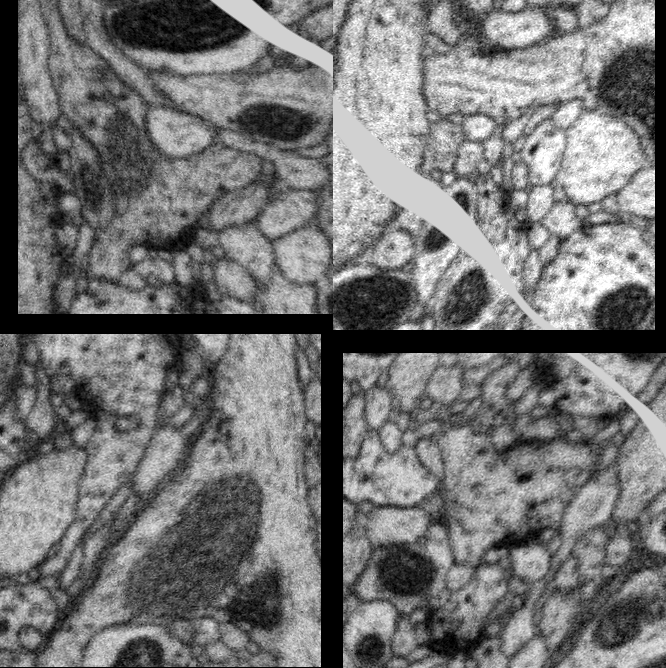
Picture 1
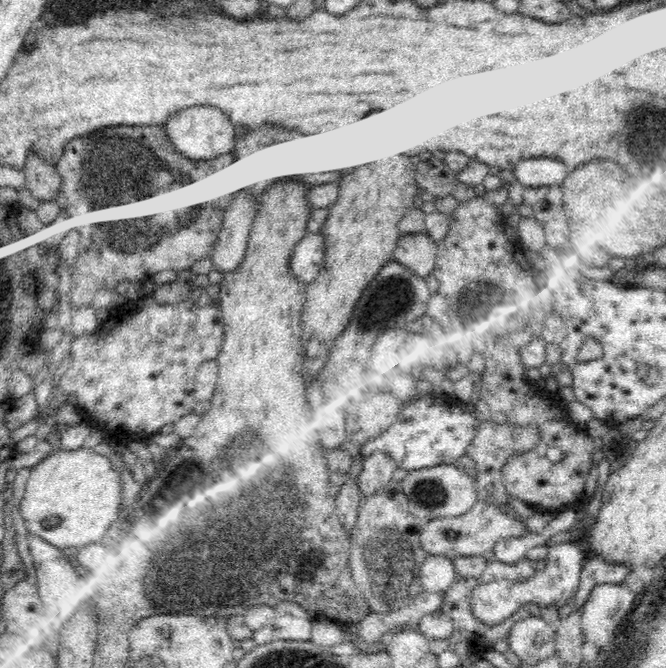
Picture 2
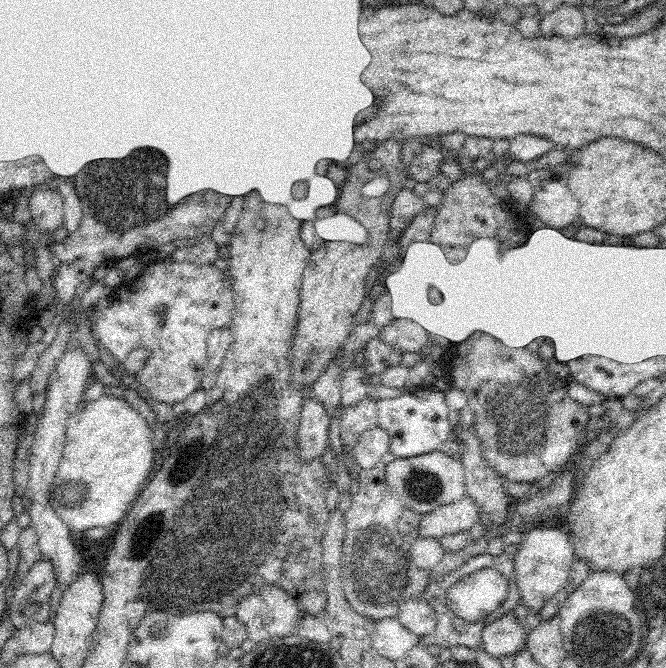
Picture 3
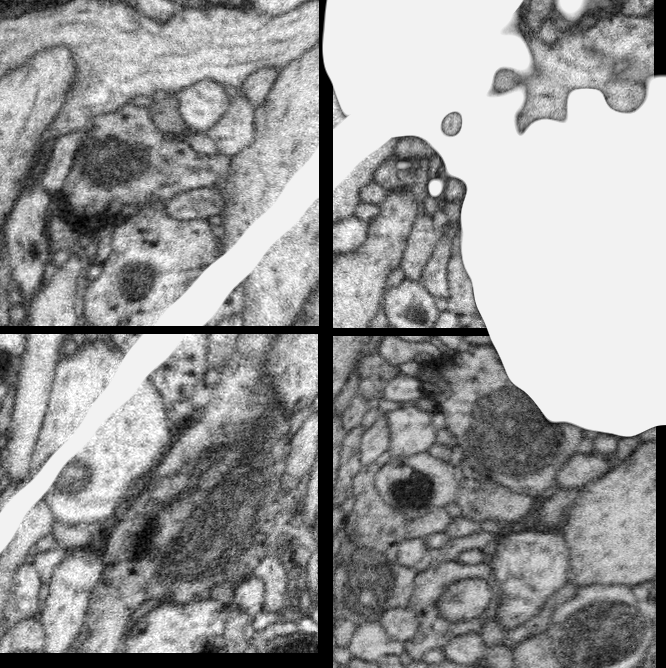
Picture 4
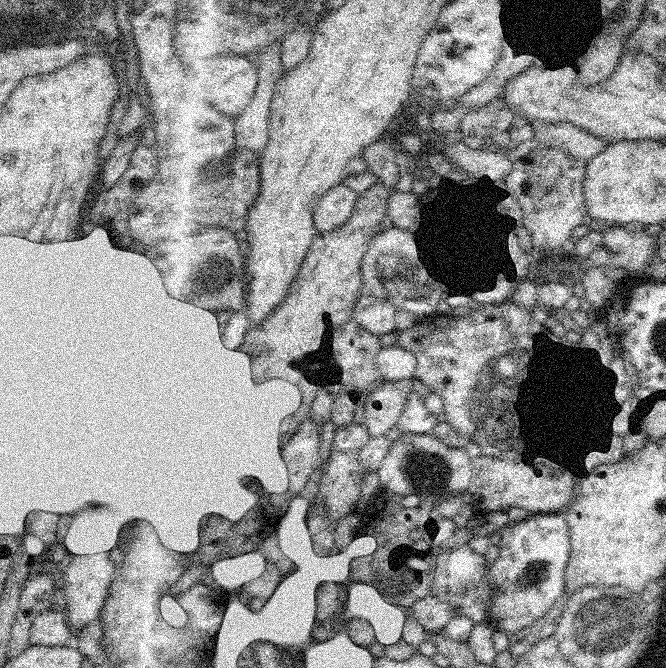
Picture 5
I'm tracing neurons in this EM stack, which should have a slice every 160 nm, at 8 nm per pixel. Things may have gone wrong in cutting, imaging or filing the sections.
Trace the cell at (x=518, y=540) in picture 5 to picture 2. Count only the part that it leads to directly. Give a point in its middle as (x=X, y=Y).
(x=490, y=603)

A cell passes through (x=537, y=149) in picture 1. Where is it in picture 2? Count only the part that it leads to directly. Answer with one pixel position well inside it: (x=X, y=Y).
(x=550, y=214)

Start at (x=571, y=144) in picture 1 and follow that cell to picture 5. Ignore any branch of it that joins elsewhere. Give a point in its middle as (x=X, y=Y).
(x=632, y=181)

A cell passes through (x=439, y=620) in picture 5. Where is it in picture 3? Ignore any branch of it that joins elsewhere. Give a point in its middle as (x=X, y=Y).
(x=417, y=615)

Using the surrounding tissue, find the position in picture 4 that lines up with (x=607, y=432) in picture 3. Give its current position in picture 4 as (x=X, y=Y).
(x=602, y=453)

